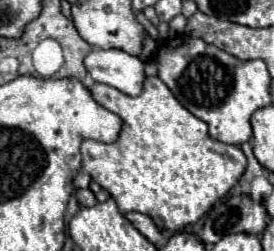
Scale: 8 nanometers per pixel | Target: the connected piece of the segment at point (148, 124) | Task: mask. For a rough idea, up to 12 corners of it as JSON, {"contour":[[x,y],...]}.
{"contour":[[158,76],[94,84],[122,118],[82,168],[118,210],[172,232],[238,182],[244,152],[208,136]]}

